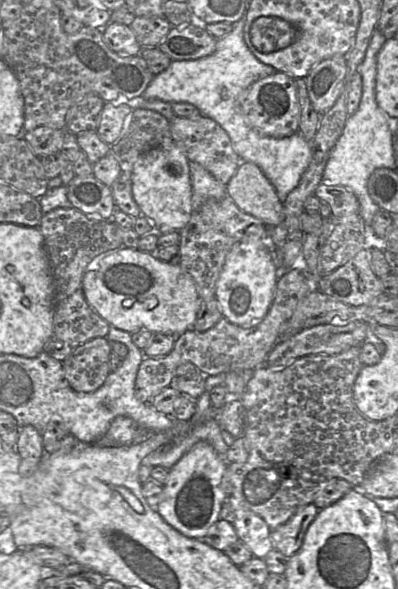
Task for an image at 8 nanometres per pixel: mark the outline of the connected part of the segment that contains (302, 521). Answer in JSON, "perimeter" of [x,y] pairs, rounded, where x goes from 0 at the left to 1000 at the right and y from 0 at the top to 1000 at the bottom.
{"perimeter":[[[781,854],[751,866],[716,890],[686,898],[681,902],[686,932],[721,947],[739,942],[754,932],[766,905],[799,868],[794,857]]]}

